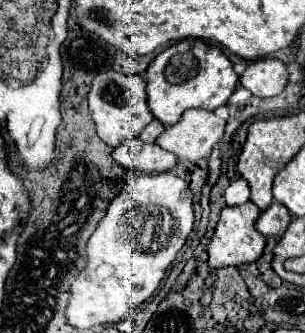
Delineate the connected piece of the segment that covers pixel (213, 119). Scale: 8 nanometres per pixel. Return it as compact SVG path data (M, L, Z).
M186 110L174 126L166 126L164 134L156 140L158 146L176 154L180 160L210 158L214 146L224 138L226 120L210 110Z

